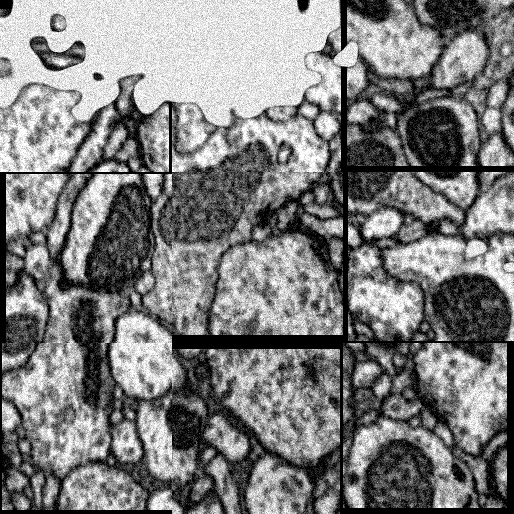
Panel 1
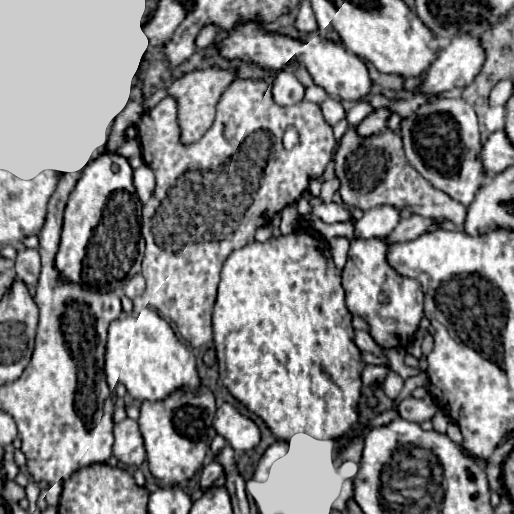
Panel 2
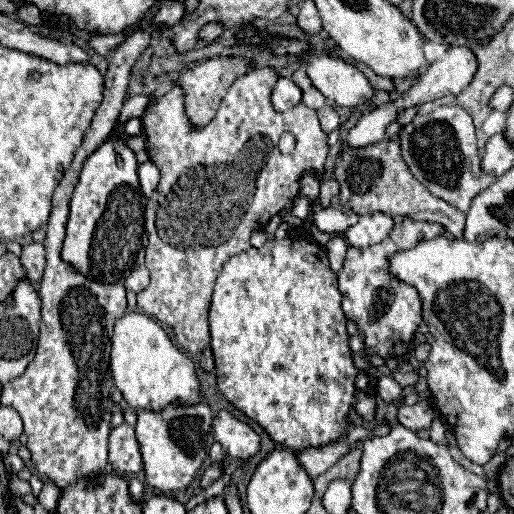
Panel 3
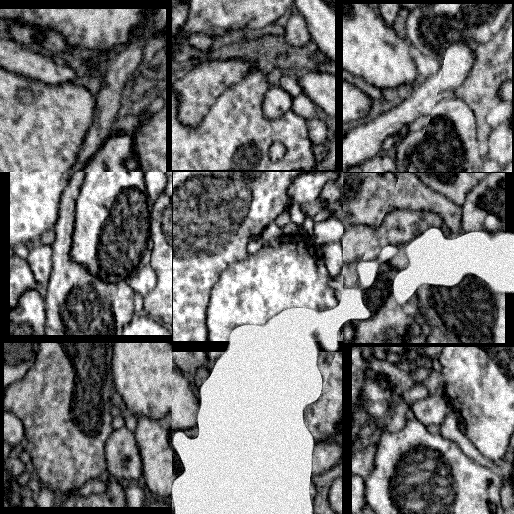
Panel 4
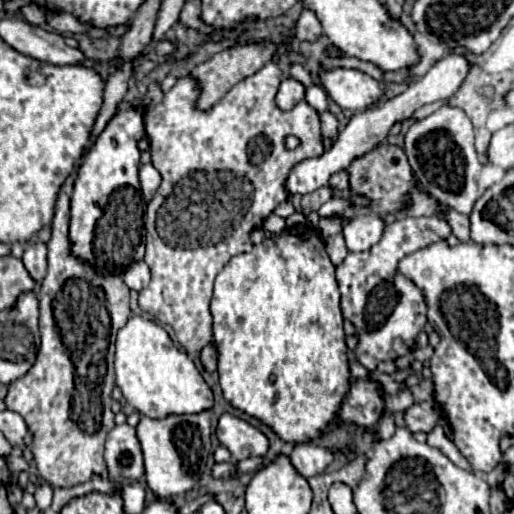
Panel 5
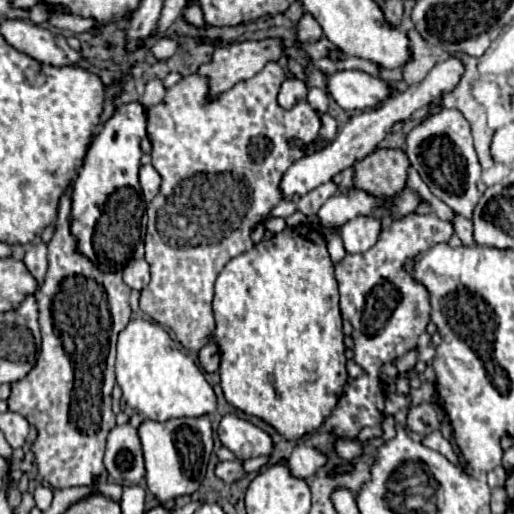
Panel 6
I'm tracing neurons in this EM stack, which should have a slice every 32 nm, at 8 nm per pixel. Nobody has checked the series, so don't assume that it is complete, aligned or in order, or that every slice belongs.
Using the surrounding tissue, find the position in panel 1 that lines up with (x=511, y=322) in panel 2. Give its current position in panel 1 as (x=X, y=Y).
(x=512, y=326)

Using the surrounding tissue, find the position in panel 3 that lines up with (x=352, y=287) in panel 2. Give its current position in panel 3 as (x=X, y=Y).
(x=348, y=293)

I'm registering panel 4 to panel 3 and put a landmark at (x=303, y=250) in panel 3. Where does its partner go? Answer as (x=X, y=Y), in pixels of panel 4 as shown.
(x=300, y=258)

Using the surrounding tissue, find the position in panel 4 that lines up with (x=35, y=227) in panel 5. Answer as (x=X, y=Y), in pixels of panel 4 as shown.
(x=41, y=230)

